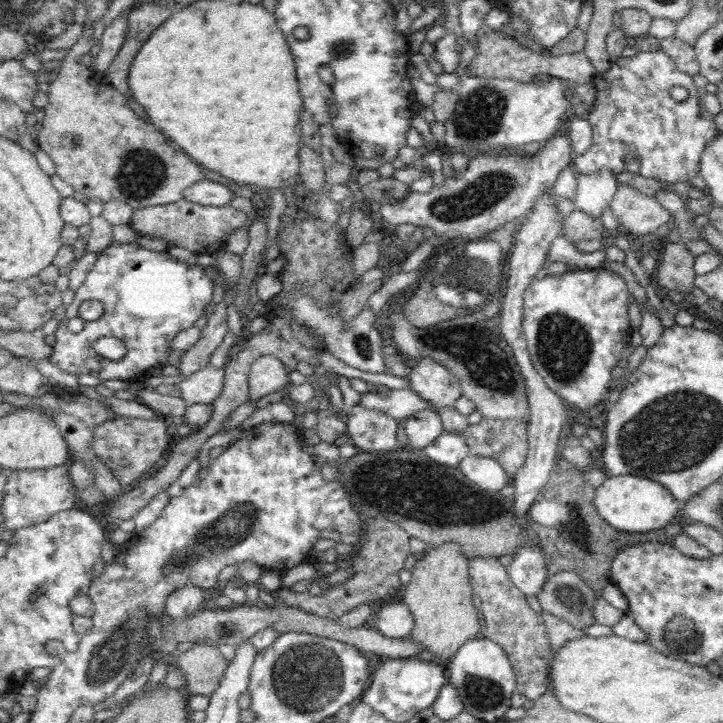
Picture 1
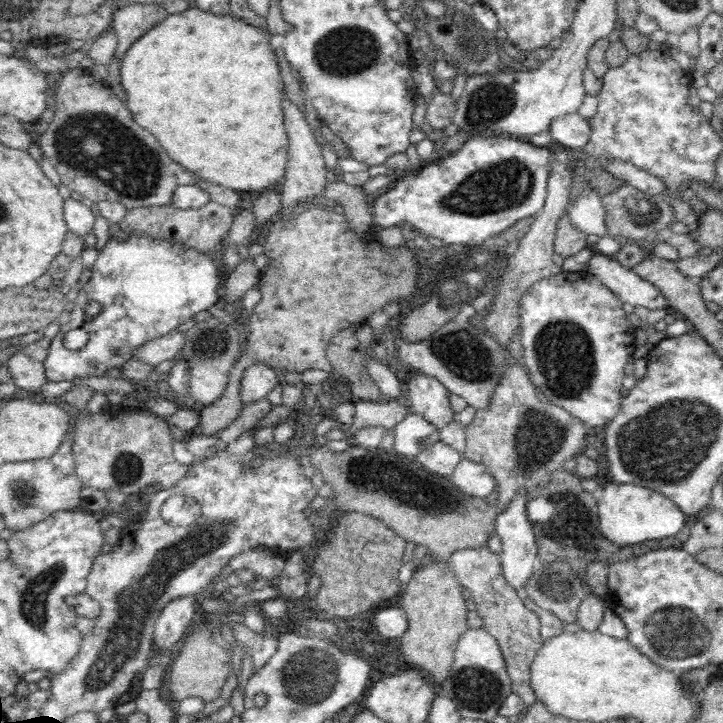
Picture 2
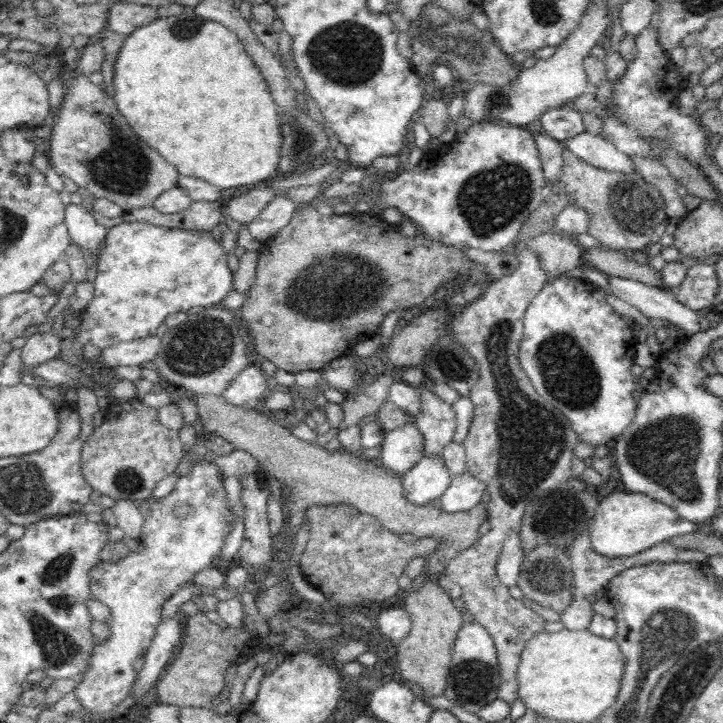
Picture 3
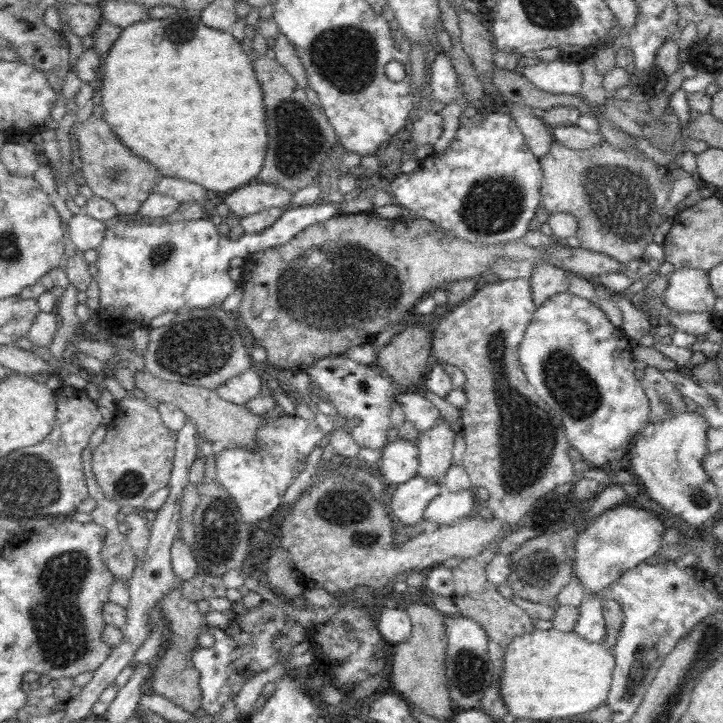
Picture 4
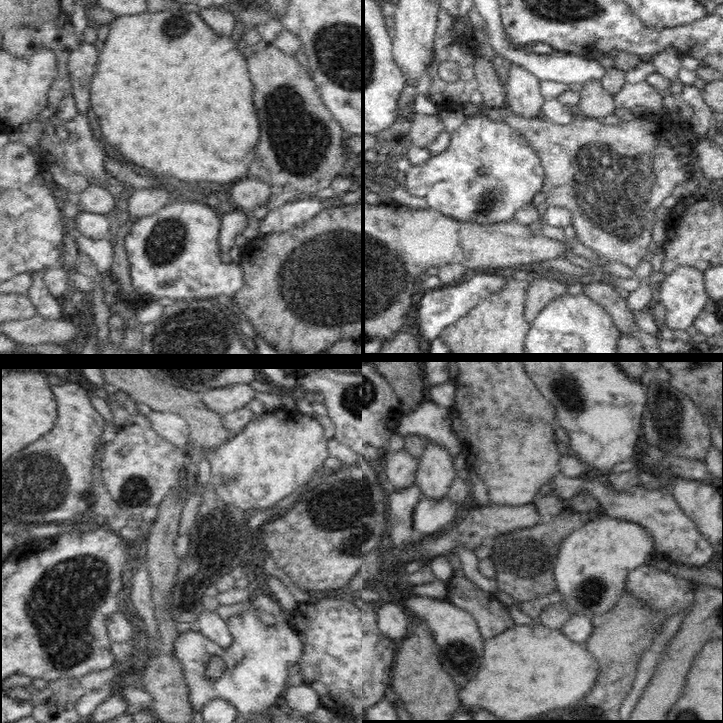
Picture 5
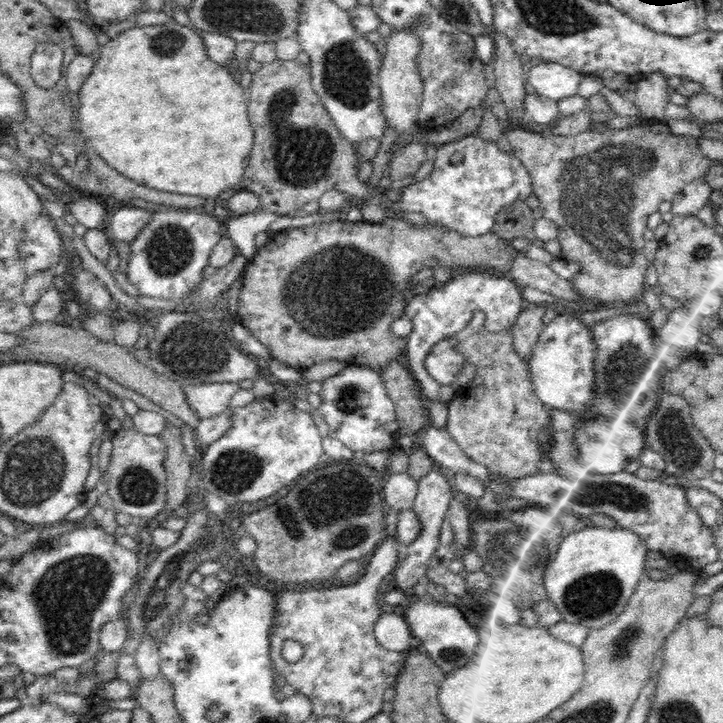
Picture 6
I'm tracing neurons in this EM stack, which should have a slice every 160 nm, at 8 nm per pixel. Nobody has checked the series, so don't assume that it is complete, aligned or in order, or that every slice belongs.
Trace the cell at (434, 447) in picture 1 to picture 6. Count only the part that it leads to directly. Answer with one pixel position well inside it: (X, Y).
(345, 672)

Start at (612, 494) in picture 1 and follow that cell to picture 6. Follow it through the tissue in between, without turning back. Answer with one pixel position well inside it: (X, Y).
(592, 580)

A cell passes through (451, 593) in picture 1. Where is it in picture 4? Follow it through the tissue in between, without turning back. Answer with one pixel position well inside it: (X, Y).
(421, 666)

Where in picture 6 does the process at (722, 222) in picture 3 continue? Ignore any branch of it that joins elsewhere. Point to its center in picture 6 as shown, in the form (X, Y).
(691, 257)

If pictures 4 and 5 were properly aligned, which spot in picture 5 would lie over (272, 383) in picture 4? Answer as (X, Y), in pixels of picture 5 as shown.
(274, 390)

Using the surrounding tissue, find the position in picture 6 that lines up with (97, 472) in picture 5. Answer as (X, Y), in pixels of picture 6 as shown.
(93, 469)

